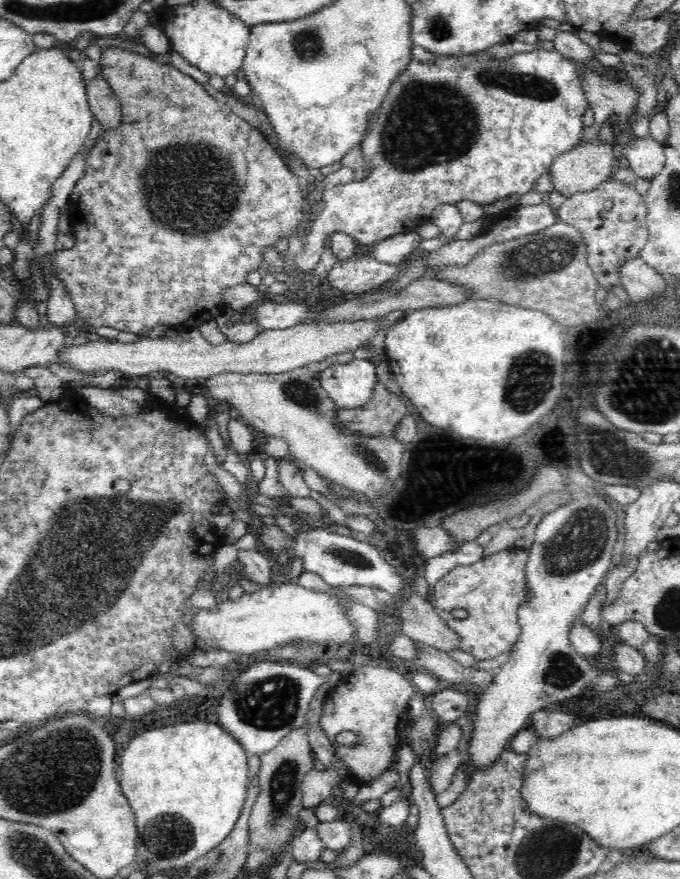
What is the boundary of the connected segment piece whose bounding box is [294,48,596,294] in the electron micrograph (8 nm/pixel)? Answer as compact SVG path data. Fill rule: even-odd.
M555 48L552 50L536 49L527 53L516 53L512 56L503 59L494 59L487 54L486 50L480 50L475 52L460 52L452 54L452 56L442 56L436 59L433 65L428 65L413 59L408 64L408 68L392 82L388 94L386 94L386 100L382 103L382 106L378 110L378 119L370 127L370 132L365 134L365 137L361 141L361 150L365 162L369 166L369 174L362 180L352 181L346 184L329 185L323 192L322 200L322 212L318 214L318 218L310 224L310 231L306 235L306 244L304 248L295 256L294 261L297 265L297 270L311 271L316 263L321 258L326 244L329 243L333 234L338 232L344 232L350 234L352 238L356 238L356 241L361 246L361 250L356 257L352 259L340 260L336 262L327 278L332 287L345 292L366 294L373 290L386 287L389 283L394 281L399 275L396 266L388 266L383 262L380 262L378 258L375 258L370 253L370 248L378 246L382 240L390 238L390 236L396 236L402 232L412 232L417 226L422 223L426 223L430 220L430 215L436 210L436 207L441 204L455 204L459 200L474 201L482 206L486 204L492 204L499 199L504 200L506 197L512 194L526 194L532 190L532 185L536 182L537 178L544 173L548 173L550 166L552 166L552 160L564 152L568 152L570 148L578 146L582 138L584 130L584 122L582 116L586 112L586 108L590 107L586 95L584 95L584 89L582 89L582 81L580 76L582 70L586 70L586 63L596 62L591 59L584 60L582 62L575 62L574 59L568 58L563 54L560 54Z

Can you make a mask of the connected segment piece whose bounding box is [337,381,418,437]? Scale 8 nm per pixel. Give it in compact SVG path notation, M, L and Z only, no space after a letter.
M378 381L374 386L372 398L364 406L352 409L338 409L337 416L344 426L354 431L354 433L364 435L364 437L394 437L394 428L406 414L417 416L418 412L413 405L408 405L403 396L390 392L384 384Z

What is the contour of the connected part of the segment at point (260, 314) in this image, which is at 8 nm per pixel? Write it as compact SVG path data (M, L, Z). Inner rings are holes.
M260 302L256 305L255 321L260 330L287 329L304 322L312 313L301 302Z

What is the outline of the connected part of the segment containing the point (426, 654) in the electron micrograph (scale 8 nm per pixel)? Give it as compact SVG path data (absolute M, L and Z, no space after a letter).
M416 641L418 647L418 658L416 664L420 664L421 668L427 668L429 674L439 680L453 682L457 688L465 688L470 684L480 686L484 691L488 690L488 686L494 682L494 673L492 670L474 669L474 667L466 667L451 658L447 652L438 650L437 648L426 646Z

